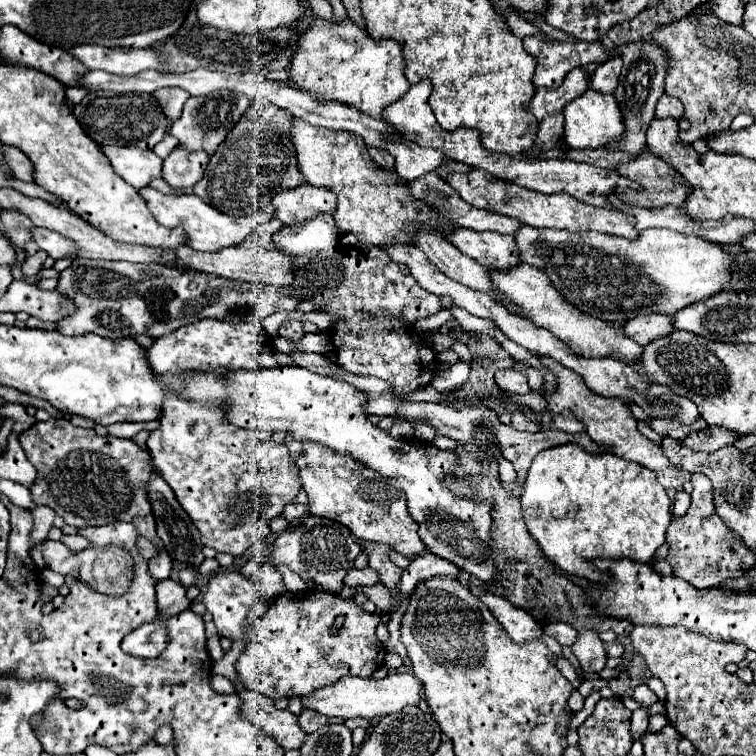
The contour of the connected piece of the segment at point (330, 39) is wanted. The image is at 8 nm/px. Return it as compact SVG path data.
M314 18L310 28L300 36L290 78L298 88L314 94L318 102L340 102L382 120L382 110L402 98L410 88L402 70L402 50L394 40L372 40L352 20L328 22Z

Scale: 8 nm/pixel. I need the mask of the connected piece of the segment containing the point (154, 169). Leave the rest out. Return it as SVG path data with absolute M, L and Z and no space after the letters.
M106 146L102 148L110 158L114 170L134 188L144 188L154 178L162 178L162 158L152 150L142 150L138 146Z

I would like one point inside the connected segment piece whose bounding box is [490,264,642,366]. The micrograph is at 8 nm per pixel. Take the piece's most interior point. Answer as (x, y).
(526, 286)

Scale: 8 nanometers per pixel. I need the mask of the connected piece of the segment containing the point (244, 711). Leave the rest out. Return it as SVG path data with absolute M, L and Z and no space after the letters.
M244 688L238 692L238 696L242 698L240 714L270 734L284 750L302 746L306 734L298 726L298 716L288 710L278 710L274 700L264 694Z

